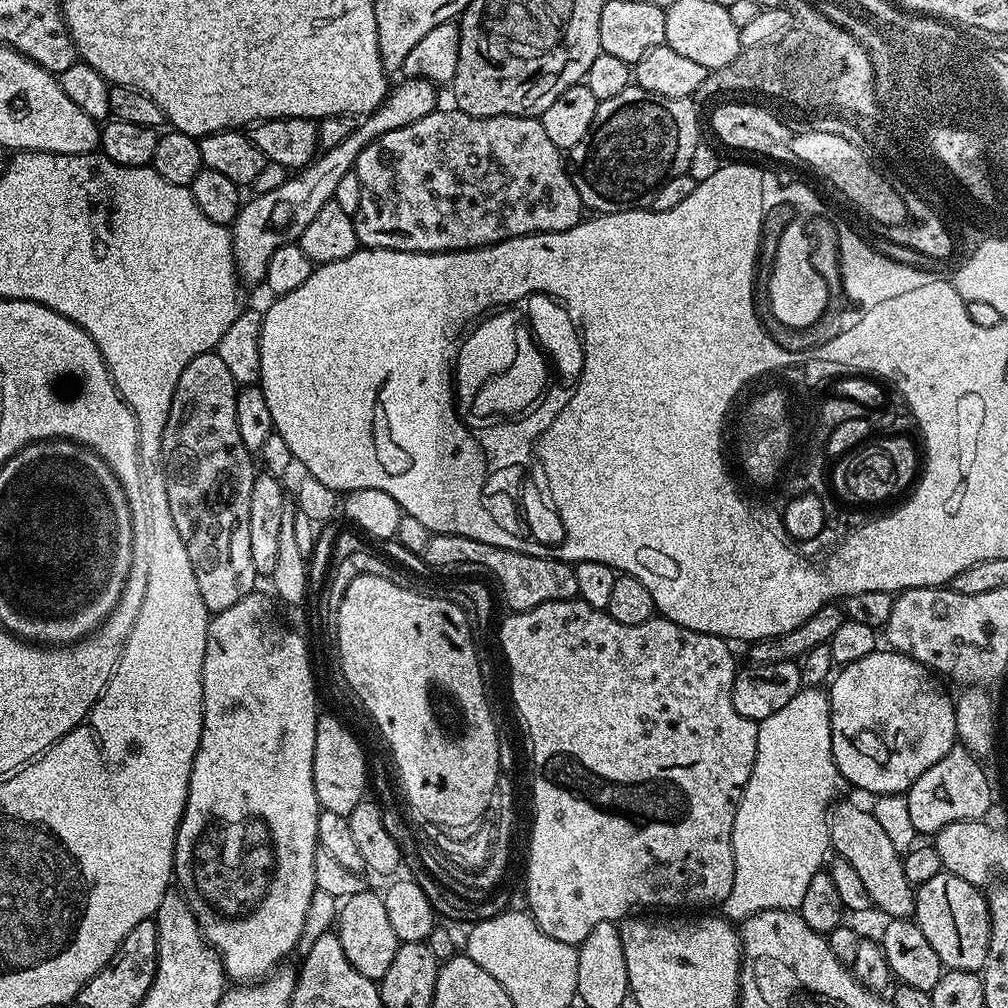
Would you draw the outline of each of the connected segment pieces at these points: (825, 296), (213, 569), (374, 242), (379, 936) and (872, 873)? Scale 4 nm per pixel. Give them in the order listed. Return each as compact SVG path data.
M796 220L787 223L774 244L769 300L772 312L781 327L790 327L790 322L794 322L794 328L806 330L823 319L821 316L828 306L828 300L832 298L832 293L826 286L825 279L814 269L812 255L806 250L806 247L811 245L811 235L805 225L803 227L798 223L800 222Z
M215 350L206 354L198 354L190 362L190 366L182 370L182 378L178 378L174 398L170 402L170 414L166 418L166 430L162 434L162 463L166 478L166 502L170 502L170 518L174 518L174 526L178 526L178 534L186 546L186 554L190 556L190 566L194 566L194 578L198 578L198 590L202 590L202 602L206 602L209 613L212 614L226 610L234 606L234 602L249 596L258 583L254 562L250 559L250 490L254 490L258 468L254 463L253 453L248 452L246 446L242 446L242 438L238 438L237 391L237 382L230 376L228 367Z
M455 106L426 114L426 118L418 118L418 122L410 122L410 126L402 126L398 130L390 130L382 134L370 146L362 150L356 159L355 171L358 182L362 182L362 202L358 202L358 210L354 217L356 238L363 247L381 248L382 250L402 250L403 252L467 252L478 248L486 248L489 244L497 244L500 240L509 240L519 236L532 236L535 232L565 232L579 224L582 219L580 195L574 186L566 160L561 149L550 142L540 119L534 116L471 116Z
M365 890L347 897L339 905L334 931L338 942L342 942L342 954L350 958L350 966L354 966L358 974L366 974L366 978L377 982L390 970L390 962L394 962L394 954L401 945L390 927L390 917L386 915L384 898L379 891Z
M837 803L830 812L830 848L841 860L848 860L858 873L860 881L870 890L875 911L885 912L885 917L907 920L916 910L916 888L906 878L904 858L882 825L867 807Z

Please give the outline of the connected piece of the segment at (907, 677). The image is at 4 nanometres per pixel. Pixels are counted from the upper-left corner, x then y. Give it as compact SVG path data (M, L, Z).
M877 650L866 654L866 658L858 658L858 662L850 662L843 665L831 677L830 685L827 689L828 701L830 702L830 726L832 727L832 753L834 754L834 762L838 766L841 777L845 781L848 780L856 788L861 788L864 792L872 792L873 797L884 795L894 795L896 793L904 794L911 787L913 782L922 774L926 774L926 770L930 770L930 766L941 761L943 757L950 752L951 748L958 744L956 738L956 705L953 697L944 693L944 688L939 684L941 681L937 679L931 668L920 664L914 657L907 656L901 652L893 652L891 650Z

